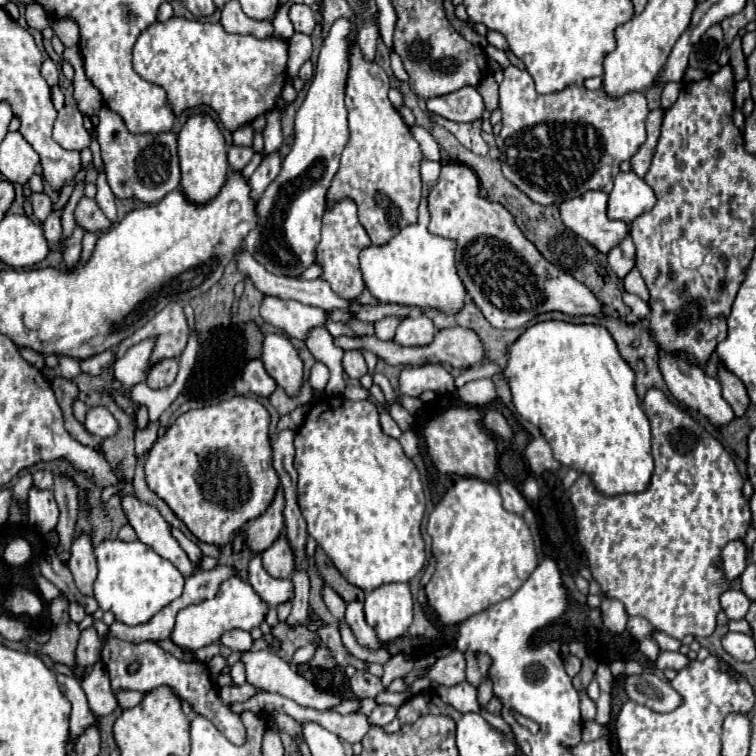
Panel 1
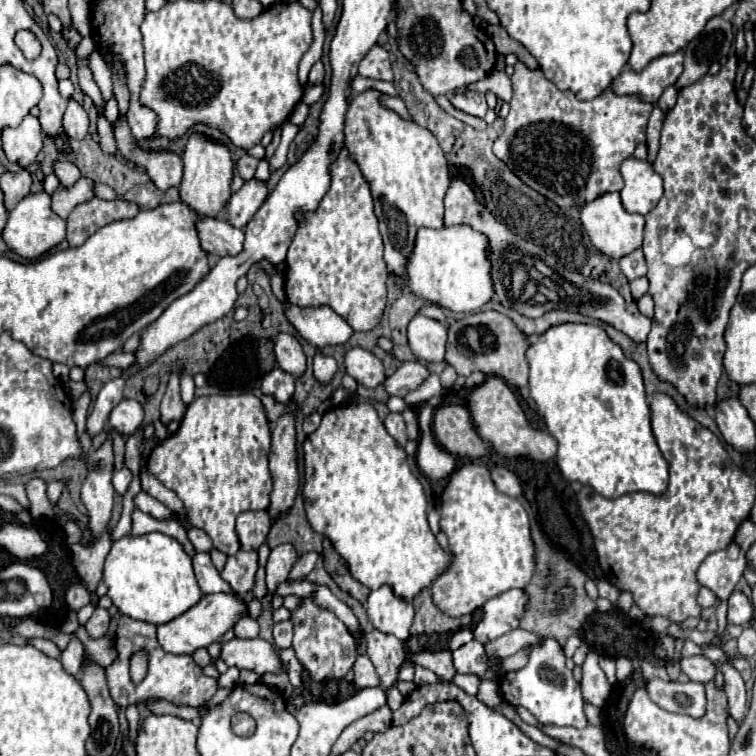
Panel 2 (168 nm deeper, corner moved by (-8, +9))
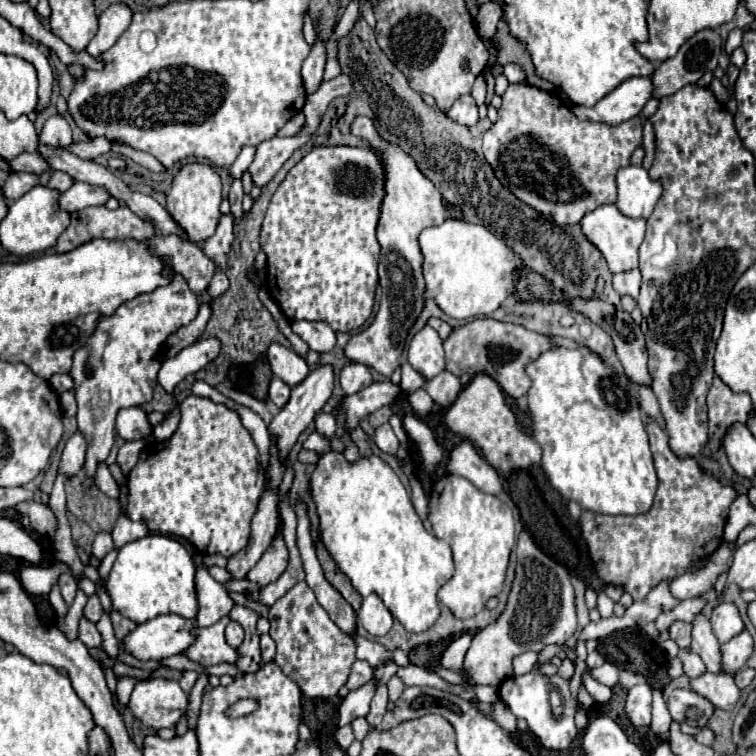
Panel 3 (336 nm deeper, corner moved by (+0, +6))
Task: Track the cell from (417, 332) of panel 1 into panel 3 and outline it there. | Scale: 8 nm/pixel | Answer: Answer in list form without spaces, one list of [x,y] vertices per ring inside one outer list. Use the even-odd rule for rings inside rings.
[[[424,325],[410,341],[408,347],[408,363],[420,371],[428,381],[444,371],[444,349],[440,335]]]

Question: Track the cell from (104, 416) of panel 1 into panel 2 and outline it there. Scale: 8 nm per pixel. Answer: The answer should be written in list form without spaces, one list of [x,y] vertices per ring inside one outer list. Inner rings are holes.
[[[122,400],[120,404],[114,406],[108,424],[116,432],[120,432],[124,436],[132,436],[140,428],[142,420],[144,420],[142,404],[138,400]]]

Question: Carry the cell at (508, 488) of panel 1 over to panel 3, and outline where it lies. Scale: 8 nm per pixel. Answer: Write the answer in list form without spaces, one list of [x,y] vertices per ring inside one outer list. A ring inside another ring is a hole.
[[[462,441],[458,447],[452,449],[450,463],[446,469],[448,469],[448,473],[466,477],[484,493],[500,495],[504,491],[496,469],[492,465],[488,465],[486,459],[482,459],[482,455],[474,449],[474,445],[470,441]]]

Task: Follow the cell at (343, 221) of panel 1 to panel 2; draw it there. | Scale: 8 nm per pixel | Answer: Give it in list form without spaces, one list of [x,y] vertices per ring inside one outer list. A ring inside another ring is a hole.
[[[346,146],[340,150],[338,158],[328,168],[330,190],[320,200],[318,208],[312,212],[296,212],[298,230],[292,238],[286,256],[286,300],[294,306],[330,306],[338,316],[342,316],[354,332],[372,330],[386,308],[386,280],[388,270],[382,258],[382,236],[378,232],[378,218],[374,214],[374,202],[366,178],[360,174],[358,164],[350,158]]]

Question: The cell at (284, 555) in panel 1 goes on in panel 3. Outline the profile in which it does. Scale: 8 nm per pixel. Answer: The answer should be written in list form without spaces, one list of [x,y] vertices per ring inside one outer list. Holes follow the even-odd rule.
[[[278,535],[246,577],[250,581],[256,581],[260,587],[266,587],[284,573],[286,565],[288,565],[288,549],[284,545],[282,535]]]

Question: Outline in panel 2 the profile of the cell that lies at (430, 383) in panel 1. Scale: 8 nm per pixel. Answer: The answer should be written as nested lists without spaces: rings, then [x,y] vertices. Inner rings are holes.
[[[404,362],[392,376],[386,378],[384,388],[386,394],[404,398],[408,392],[416,390],[428,378],[428,370],[420,362]]]

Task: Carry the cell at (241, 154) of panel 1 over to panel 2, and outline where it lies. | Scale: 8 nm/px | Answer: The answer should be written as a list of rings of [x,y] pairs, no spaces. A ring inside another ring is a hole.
[[[248,154],[242,156],[242,158],[238,160],[238,164],[236,164],[238,176],[240,176],[244,182],[252,180],[252,178],[254,178],[254,172],[256,172],[256,166],[258,166],[258,160],[256,160],[256,158],[250,158]]]

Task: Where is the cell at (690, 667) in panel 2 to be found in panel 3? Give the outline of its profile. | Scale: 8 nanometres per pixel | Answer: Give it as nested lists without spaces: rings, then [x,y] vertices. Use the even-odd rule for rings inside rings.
[[[702,673],[700,677],[690,679],[690,687],[720,709],[732,709],[740,697],[740,689],[728,673]]]

